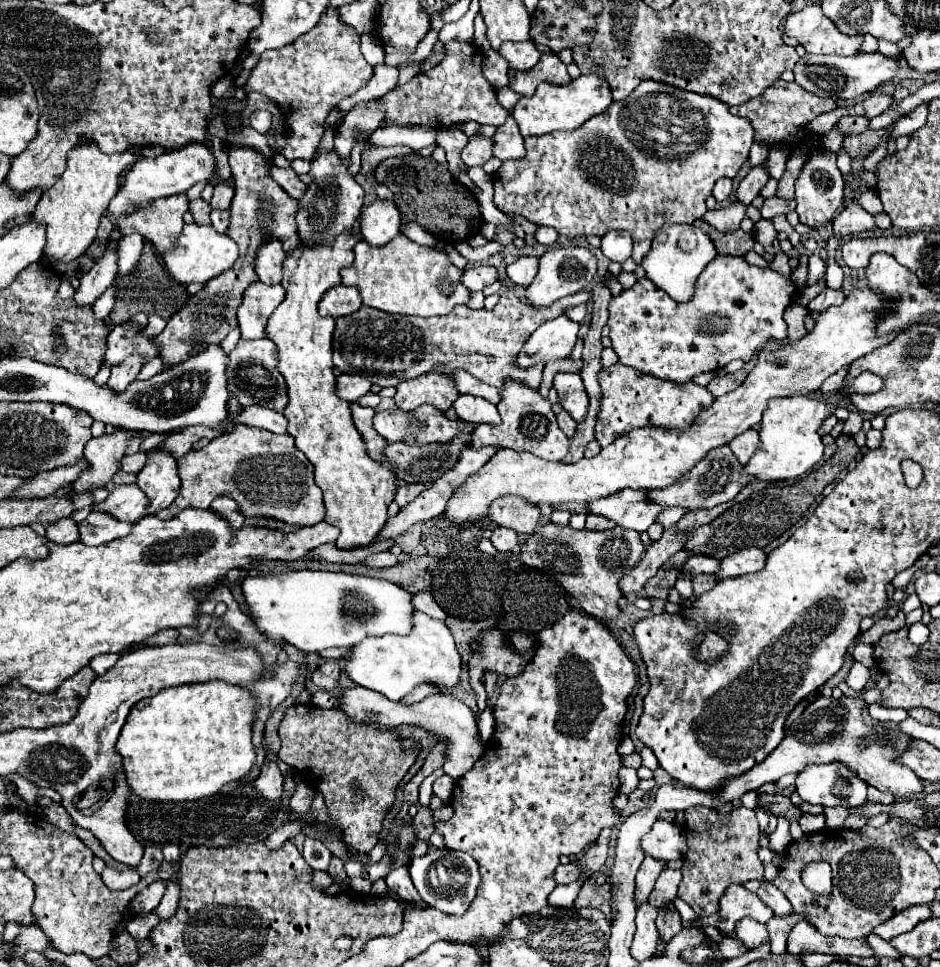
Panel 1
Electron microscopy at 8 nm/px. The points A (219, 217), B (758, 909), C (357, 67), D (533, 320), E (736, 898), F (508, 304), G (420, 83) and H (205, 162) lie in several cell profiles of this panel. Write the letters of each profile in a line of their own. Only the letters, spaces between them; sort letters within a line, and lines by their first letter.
A
B E
C
D F
G
H

